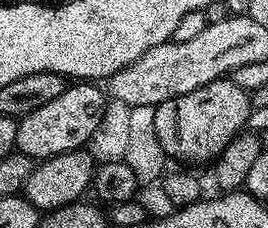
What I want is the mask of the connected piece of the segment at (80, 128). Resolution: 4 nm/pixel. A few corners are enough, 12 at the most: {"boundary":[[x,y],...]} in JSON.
{"boundary":[[66,85],[17,122],[16,149],[34,160],[82,149],[107,94]]}

